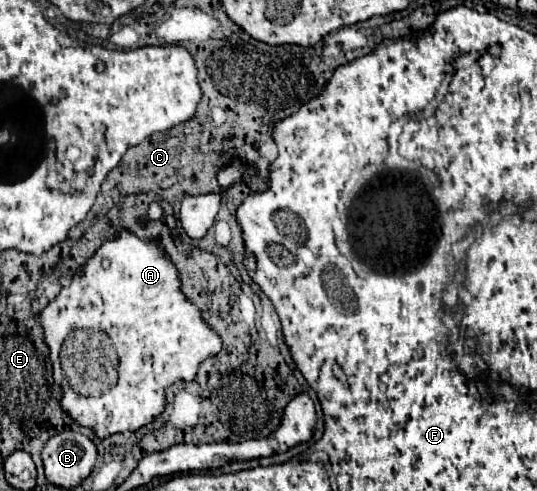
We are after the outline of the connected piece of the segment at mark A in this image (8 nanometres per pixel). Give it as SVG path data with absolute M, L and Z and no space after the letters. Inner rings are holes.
M121 230L115 240L105 240L93 258L85 262L73 274L71 284L65 286L57 298L49 302L49 306L41 312L41 324L45 330L45 342L49 346L49 358L53 364L53 378L61 386L63 396L59 400L61 408L81 426L91 428L99 438L107 438L125 430L139 430L145 424L153 422L165 410L165 390L175 382L193 382L199 370L199 364L209 356L215 356L223 340L221 336L203 320L201 310L181 292L181 278L177 266L169 260L167 252L161 246L159 238L141 240L129 230ZM75 328L93 328L103 330L113 340L113 346L119 356L119 382L109 392L97 398L77 396L73 388L67 384L61 364L59 364L59 348L67 334Z

